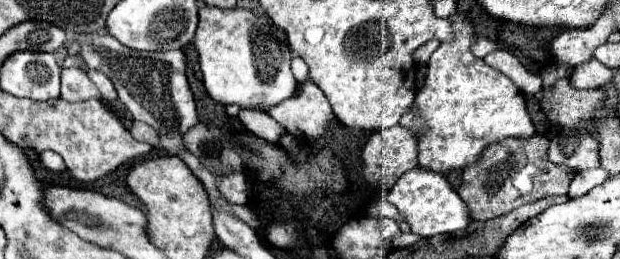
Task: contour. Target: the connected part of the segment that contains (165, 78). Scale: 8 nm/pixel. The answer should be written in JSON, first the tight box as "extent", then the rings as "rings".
{"extent":[81,33,199,157],"rings":[[[93,33],[93,35],[81,35],[81,55],[85,57],[87,65],[99,69],[105,73],[117,93],[119,101],[129,109],[133,119],[149,123],[157,135],[159,143],[157,149],[163,151],[167,157],[181,157],[185,151],[183,135],[199,123],[193,93],[187,83],[185,75],[185,55],[183,51],[133,51],[125,45],[121,45],[115,37],[109,33]]]}

